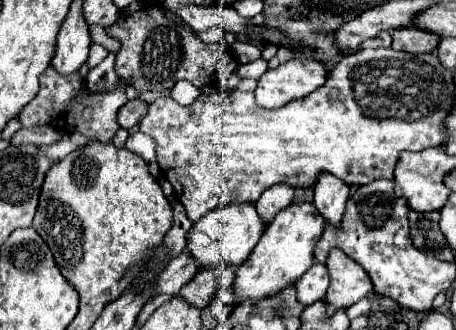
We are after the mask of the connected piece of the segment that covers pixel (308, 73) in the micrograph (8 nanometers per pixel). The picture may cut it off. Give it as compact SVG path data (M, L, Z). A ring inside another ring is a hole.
M294 56L258 78L256 102L262 108L280 108L290 100L308 96L326 82L326 68L308 56Z

